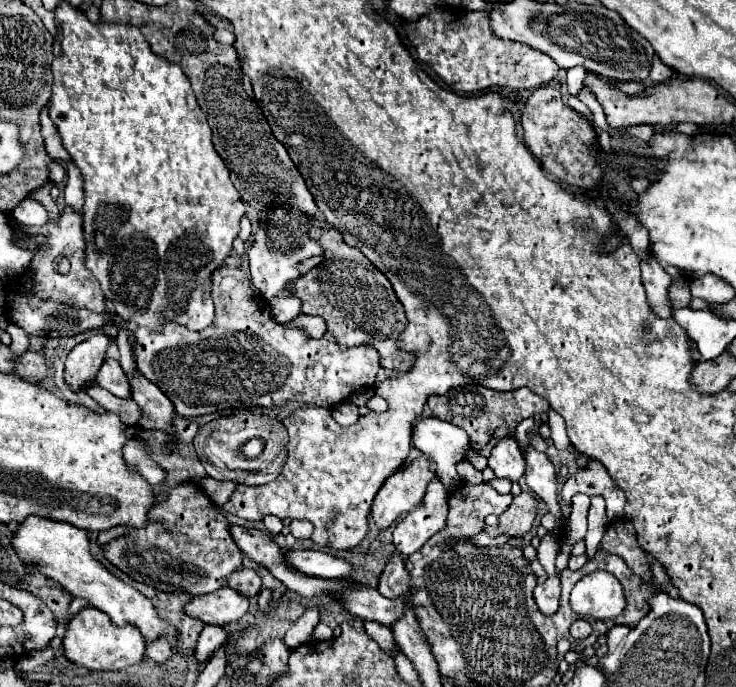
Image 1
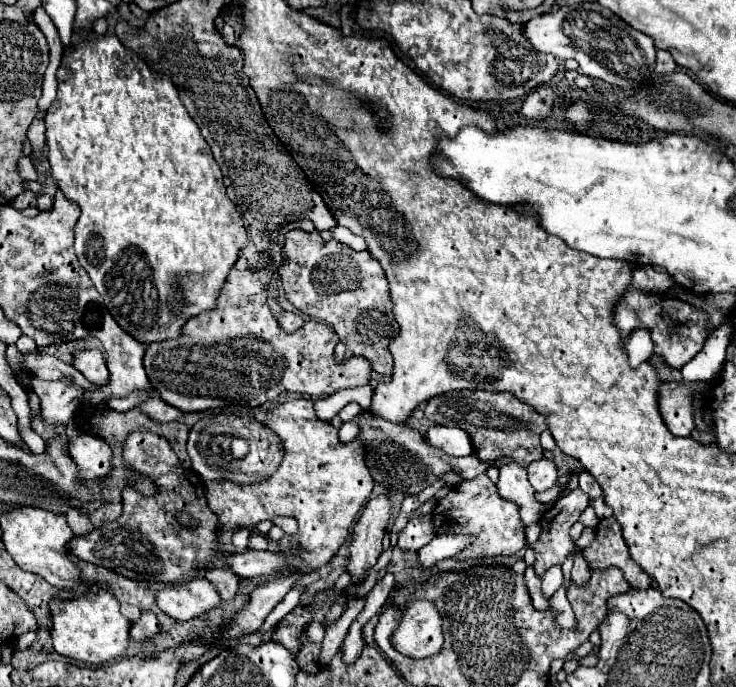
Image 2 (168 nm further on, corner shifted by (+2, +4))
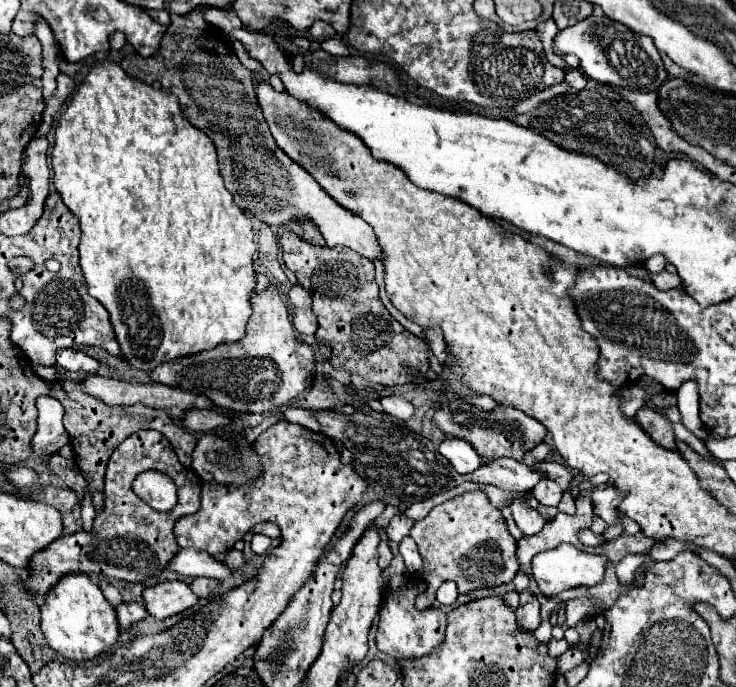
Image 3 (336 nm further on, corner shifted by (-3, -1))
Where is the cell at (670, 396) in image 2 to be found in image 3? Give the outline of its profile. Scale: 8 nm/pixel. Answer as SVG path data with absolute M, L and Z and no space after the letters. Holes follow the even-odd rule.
M642 407L634 417L648 433L666 449L676 449L676 435L672 429L672 421L664 413L656 413L654 407Z

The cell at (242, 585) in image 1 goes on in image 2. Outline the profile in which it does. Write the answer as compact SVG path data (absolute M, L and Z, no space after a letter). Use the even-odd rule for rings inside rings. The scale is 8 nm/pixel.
M211 568L203 576L217 588L217 592L223 600L233 600L235 598L237 588L239 588L239 578L233 572L229 572L225 568Z

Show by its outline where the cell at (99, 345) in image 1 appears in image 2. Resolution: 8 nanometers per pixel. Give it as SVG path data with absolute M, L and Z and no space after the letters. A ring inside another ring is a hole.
M31 378L33 392L41 400L43 422L51 426L67 426L73 420L75 410L83 404L83 390L67 382L47 382L37 384L37 378Z

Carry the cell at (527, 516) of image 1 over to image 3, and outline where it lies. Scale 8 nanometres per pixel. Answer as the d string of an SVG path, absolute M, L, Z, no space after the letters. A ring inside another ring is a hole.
M484 491L462 493L438 507L434 507L422 521L416 521L410 535L424 559L428 587L416 599L416 607L430 607L436 599L436 589L444 581L454 581L460 593L480 587L502 585L514 579L520 569L516 557L516 539L512 539L506 519L494 507Z

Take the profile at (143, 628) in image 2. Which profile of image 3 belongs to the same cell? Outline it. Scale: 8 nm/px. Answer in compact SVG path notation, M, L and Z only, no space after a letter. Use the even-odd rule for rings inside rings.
M122 603L120 607L116 607L116 613L118 613L118 623L122 625L122 629L128 629L136 621L142 621L148 617L148 611L138 603Z

